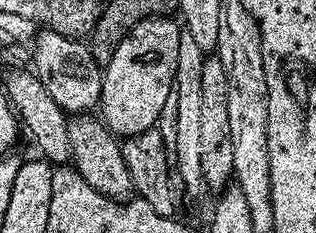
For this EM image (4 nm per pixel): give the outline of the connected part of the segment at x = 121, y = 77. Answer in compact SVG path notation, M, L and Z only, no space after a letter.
M151 17L141 21L129 35L116 47L112 59L104 66L102 78L102 94L100 116L105 127L118 139L135 137L144 131L155 128L162 121L164 102L168 100L168 91L175 89L174 76L177 73L177 56L179 54L180 37L183 30L178 28L170 17Z

